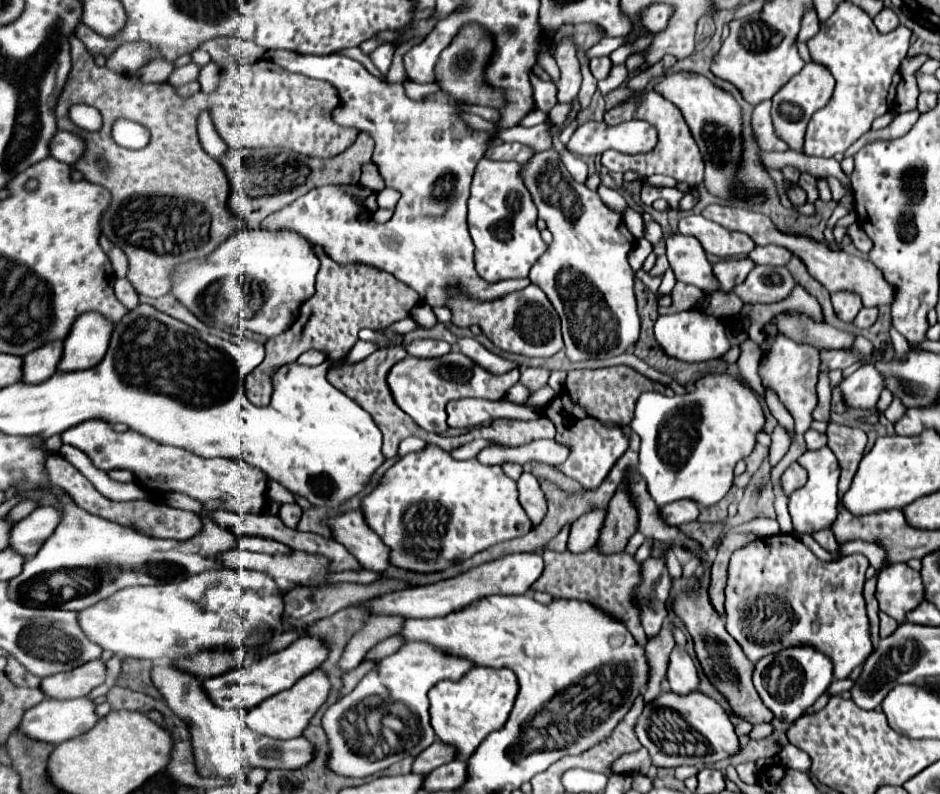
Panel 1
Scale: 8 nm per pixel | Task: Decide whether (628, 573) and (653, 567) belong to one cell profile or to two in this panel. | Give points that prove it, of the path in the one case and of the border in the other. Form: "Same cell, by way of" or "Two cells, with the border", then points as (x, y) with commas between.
Two cells, with the border (643, 563), (643, 568), (641, 569), (642, 583), (636, 588), (636, 602), (638, 602), (639, 609), (641, 610), (641, 623), (647, 639)

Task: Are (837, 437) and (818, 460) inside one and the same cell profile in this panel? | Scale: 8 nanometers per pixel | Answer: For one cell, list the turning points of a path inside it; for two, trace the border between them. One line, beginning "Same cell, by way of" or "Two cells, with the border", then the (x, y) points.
Two cells, with the border (827, 445), (828, 448), (830, 448), (830, 450), (834, 452), (835, 457), (838, 459), (839, 462), (839, 501)

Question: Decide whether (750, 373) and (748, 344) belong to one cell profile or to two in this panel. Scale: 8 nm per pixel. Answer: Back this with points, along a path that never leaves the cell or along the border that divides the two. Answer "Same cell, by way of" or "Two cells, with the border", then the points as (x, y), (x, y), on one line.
Same cell, by way of (749, 359)

